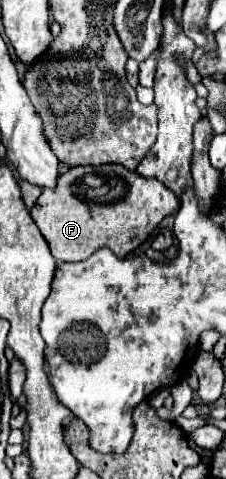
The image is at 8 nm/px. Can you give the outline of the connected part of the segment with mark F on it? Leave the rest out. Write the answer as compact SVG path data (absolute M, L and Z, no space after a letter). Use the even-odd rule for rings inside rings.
M100 164L74 166L60 174L56 188L44 188L30 212L58 262L82 262L102 246L110 248L118 258L124 258L150 236L162 218L178 208L178 198L162 182L144 178L124 166ZM88 176L90 182L102 182L102 202L84 202L76 196L74 188Z

